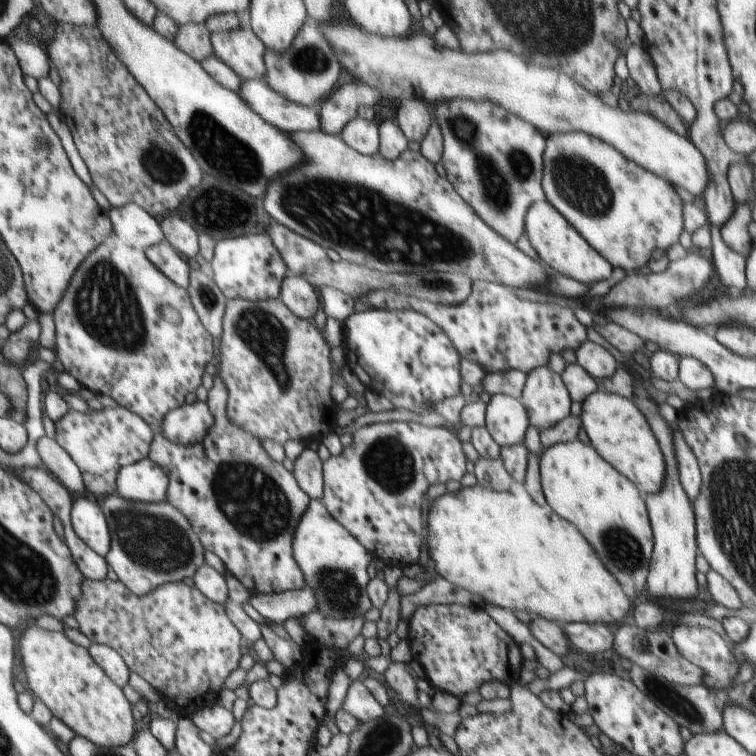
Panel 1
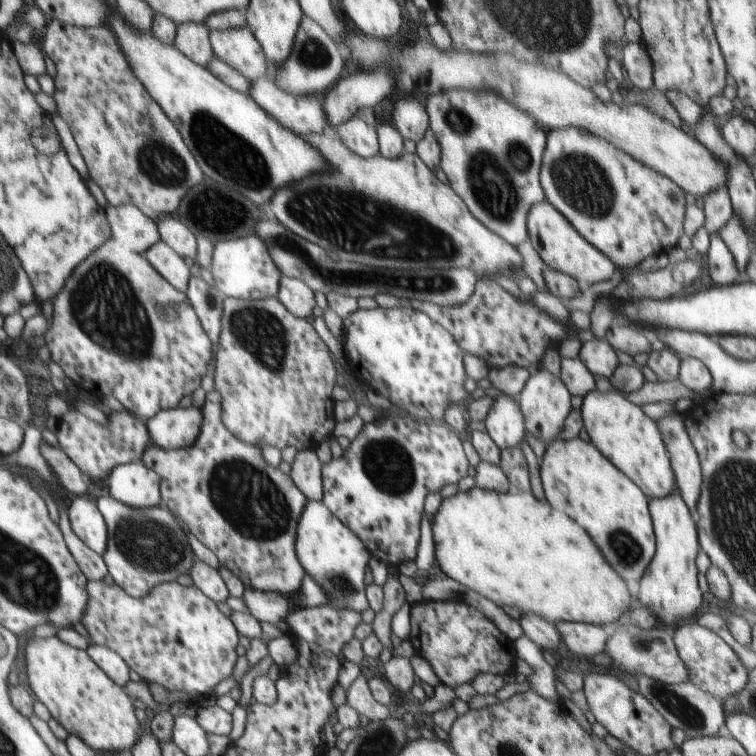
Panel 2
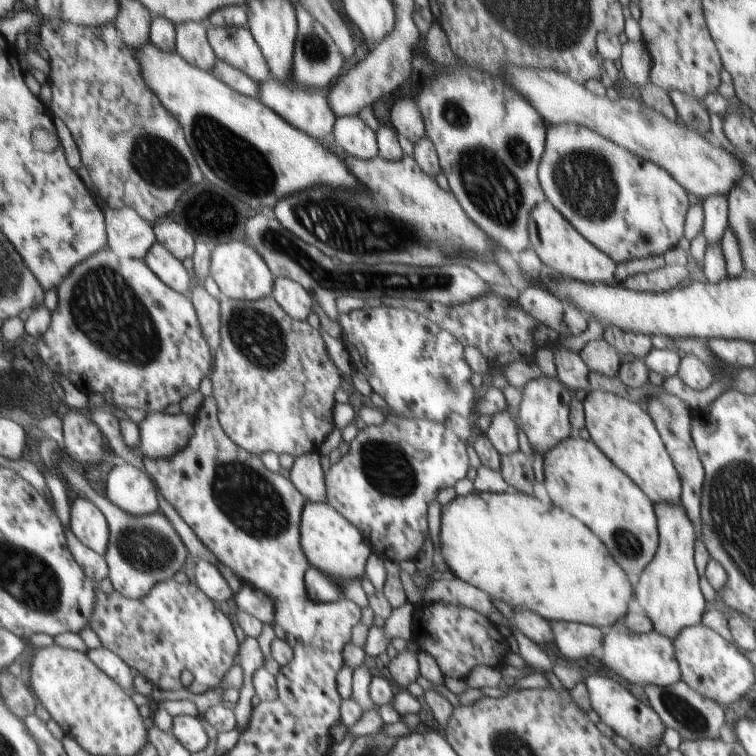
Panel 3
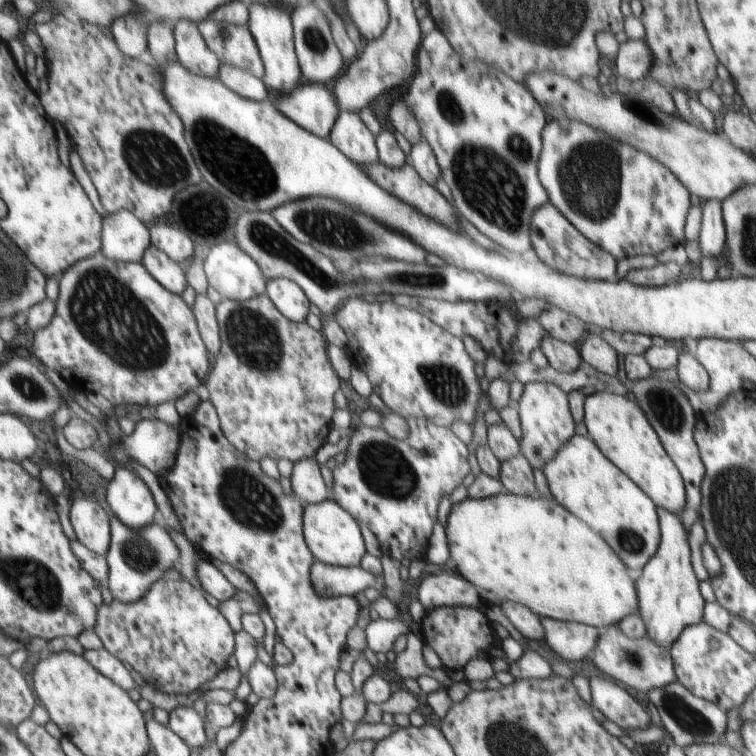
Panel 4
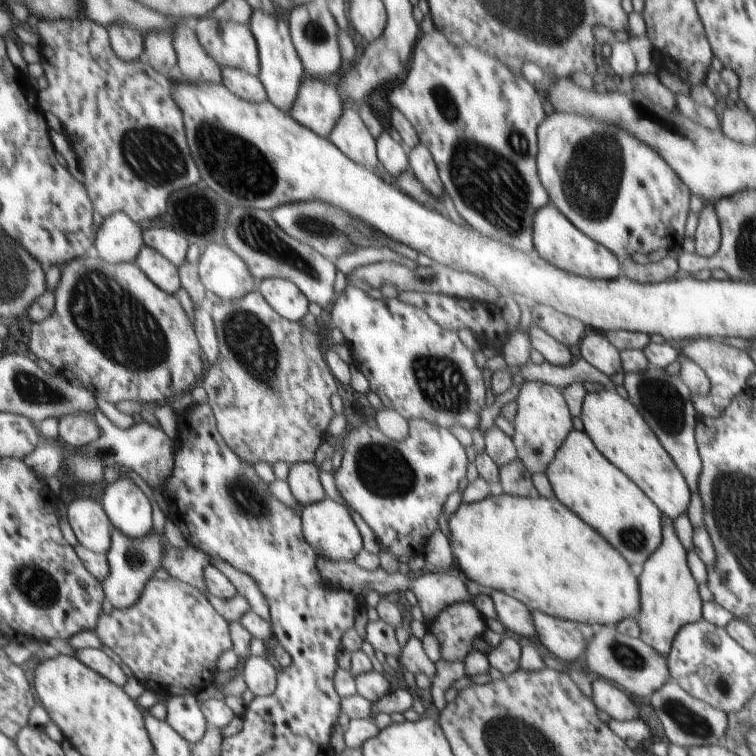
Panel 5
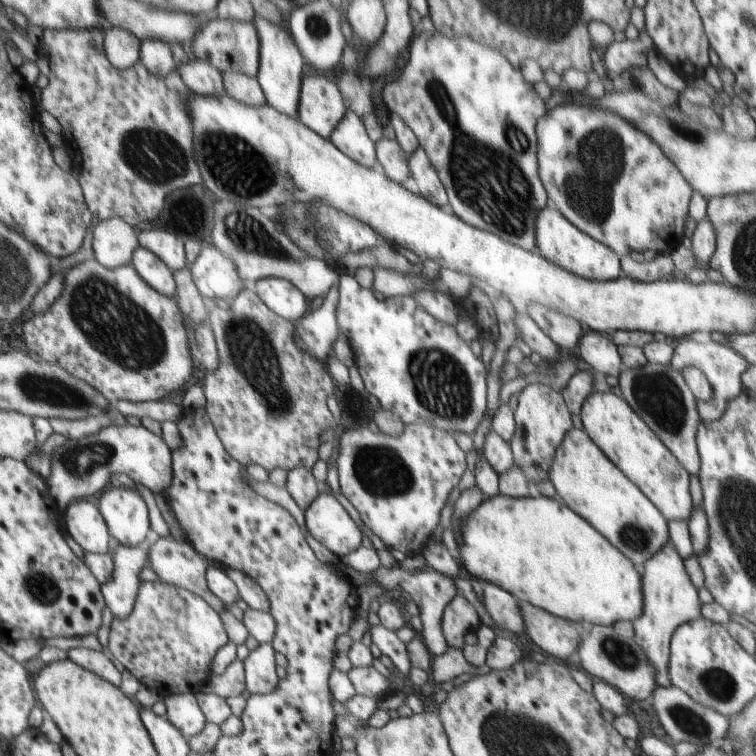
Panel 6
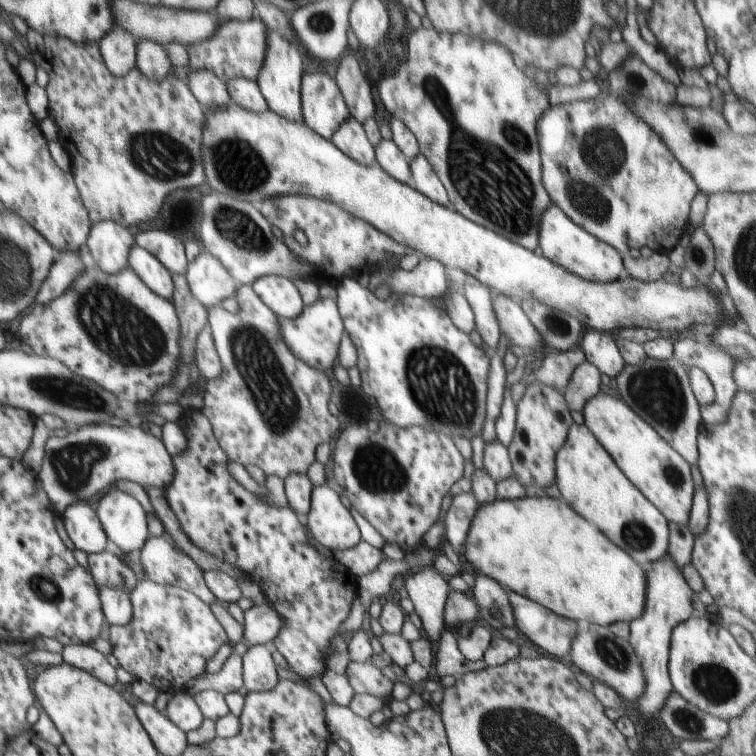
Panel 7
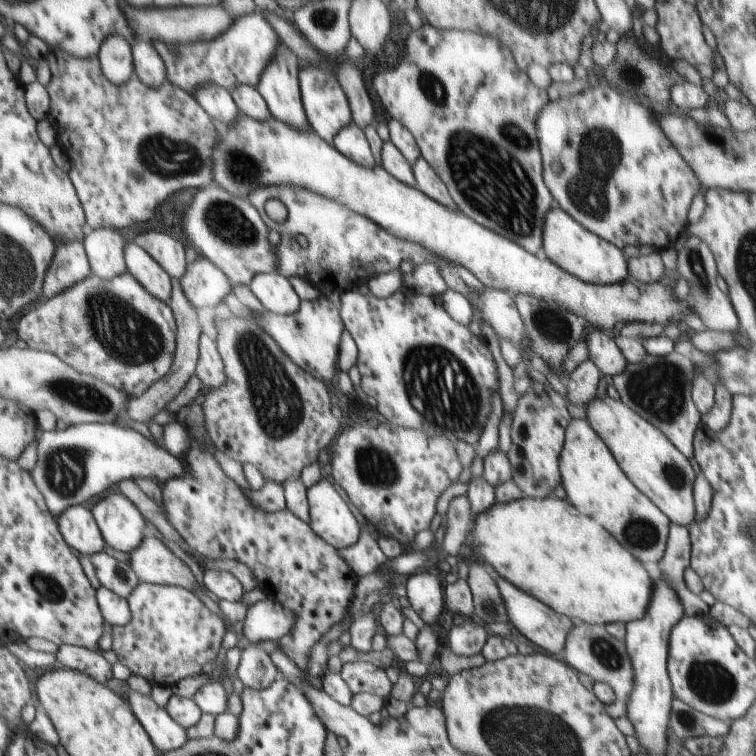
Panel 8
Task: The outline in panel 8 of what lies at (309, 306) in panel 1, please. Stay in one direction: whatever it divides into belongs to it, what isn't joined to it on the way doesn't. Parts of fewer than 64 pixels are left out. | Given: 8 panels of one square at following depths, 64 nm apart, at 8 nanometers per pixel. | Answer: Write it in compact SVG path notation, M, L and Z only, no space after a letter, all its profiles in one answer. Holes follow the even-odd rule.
M262 272L252 282L252 290L267 309L282 315L296 315L303 308L303 301L289 278L283 273Z

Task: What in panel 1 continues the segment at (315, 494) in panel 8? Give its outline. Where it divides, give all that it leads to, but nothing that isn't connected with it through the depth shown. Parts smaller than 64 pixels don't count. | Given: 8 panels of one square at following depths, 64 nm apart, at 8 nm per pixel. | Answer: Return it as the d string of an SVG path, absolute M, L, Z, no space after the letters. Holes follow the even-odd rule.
M312 499L311 507L303 516L295 536L295 557L304 571L307 584L318 594L318 611L322 611L326 617L331 619L342 620L360 617L366 620L364 614L372 608L370 597L366 594L366 584L370 580L366 570L368 570L368 564L372 562L372 556L370 556L370 551L364 548L346 528L331 517L323 500Z

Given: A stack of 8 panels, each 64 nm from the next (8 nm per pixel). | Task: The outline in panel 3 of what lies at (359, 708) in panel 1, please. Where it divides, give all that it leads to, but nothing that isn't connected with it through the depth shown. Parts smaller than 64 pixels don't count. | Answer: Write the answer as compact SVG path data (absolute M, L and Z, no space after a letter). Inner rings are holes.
M364 664L353 670L352 674L352 700L362 708L362 710L376 710L380 714L384 725L394 724L400 720L398 712L390 706L376 706L368 694L369 683L371 682L370 671Z

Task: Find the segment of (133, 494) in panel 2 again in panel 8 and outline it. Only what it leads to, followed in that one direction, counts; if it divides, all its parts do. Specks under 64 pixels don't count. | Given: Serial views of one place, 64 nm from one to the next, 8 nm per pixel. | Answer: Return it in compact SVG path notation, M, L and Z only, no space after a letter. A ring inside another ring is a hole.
M116 490L94 506L96 520L108 546L117 551L135 552L146 539L147 518L140 508L121 491Z

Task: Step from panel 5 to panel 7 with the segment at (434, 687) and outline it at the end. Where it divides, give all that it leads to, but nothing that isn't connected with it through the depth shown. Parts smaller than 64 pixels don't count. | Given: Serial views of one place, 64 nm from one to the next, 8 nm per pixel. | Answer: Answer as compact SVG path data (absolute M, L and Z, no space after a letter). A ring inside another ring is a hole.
M447 629L442 631L440 643L437 647L436 656L436 672L440 677L444 676L463 676L468 672L480 672L486 668L484 660L478 662L468 661L458 650L456 645L456 637Z

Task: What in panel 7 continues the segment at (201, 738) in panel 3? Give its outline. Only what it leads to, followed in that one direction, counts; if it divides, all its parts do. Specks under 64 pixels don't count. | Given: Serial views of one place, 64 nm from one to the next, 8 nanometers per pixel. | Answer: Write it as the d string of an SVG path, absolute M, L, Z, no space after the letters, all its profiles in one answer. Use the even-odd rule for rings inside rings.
M176 693L173 696L167 706L166 714L186 733L202 728L206 720L203 709L200 708L195 696L185 693Z

